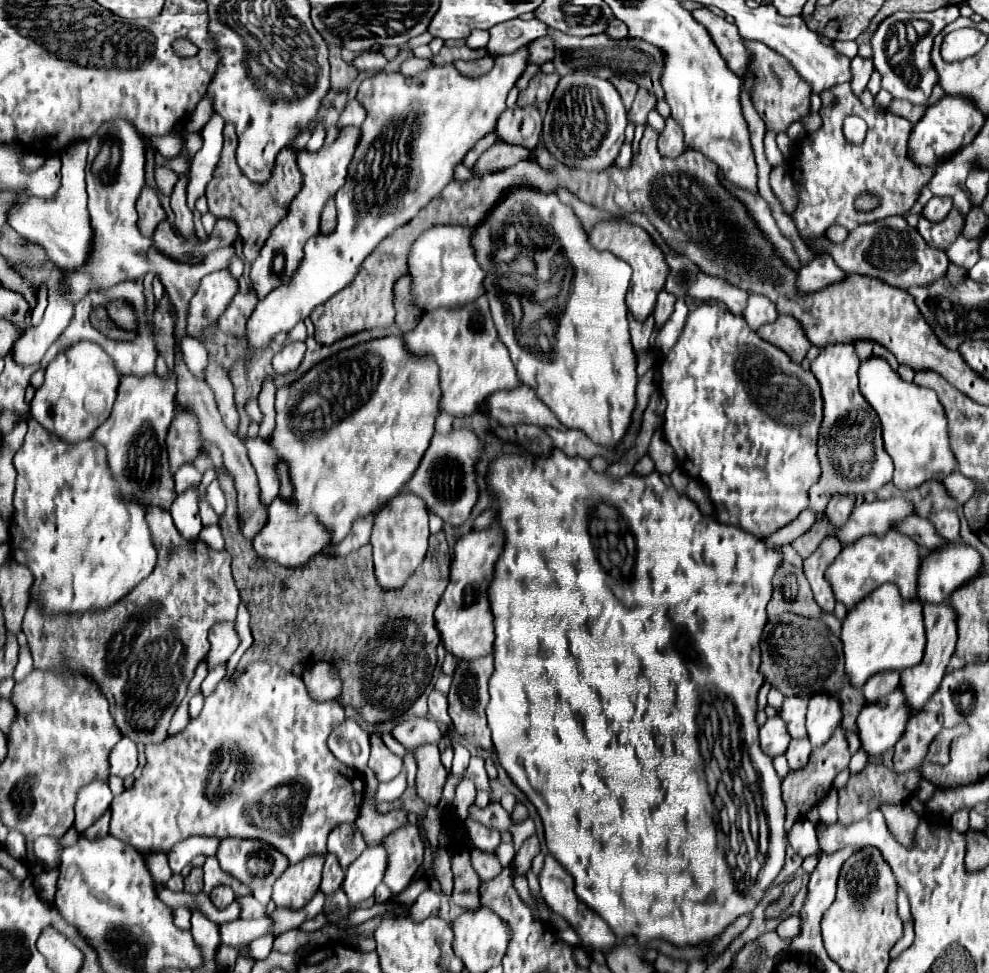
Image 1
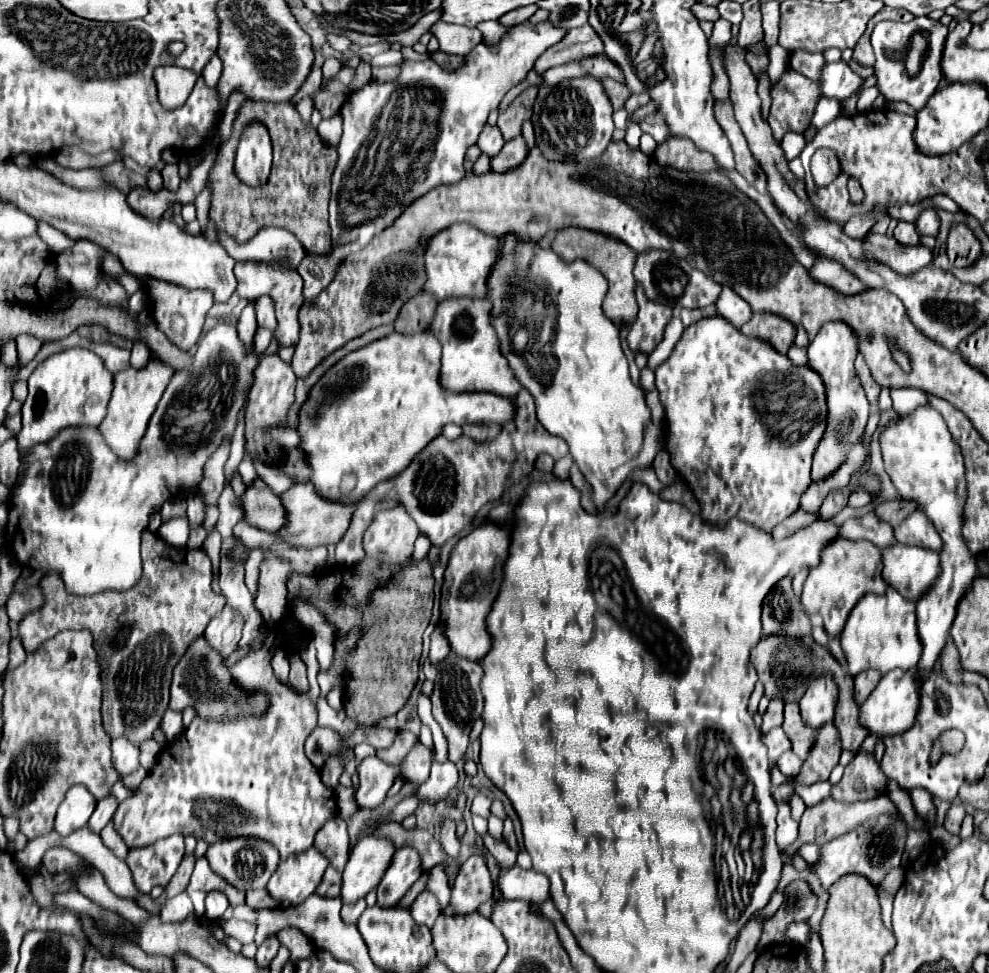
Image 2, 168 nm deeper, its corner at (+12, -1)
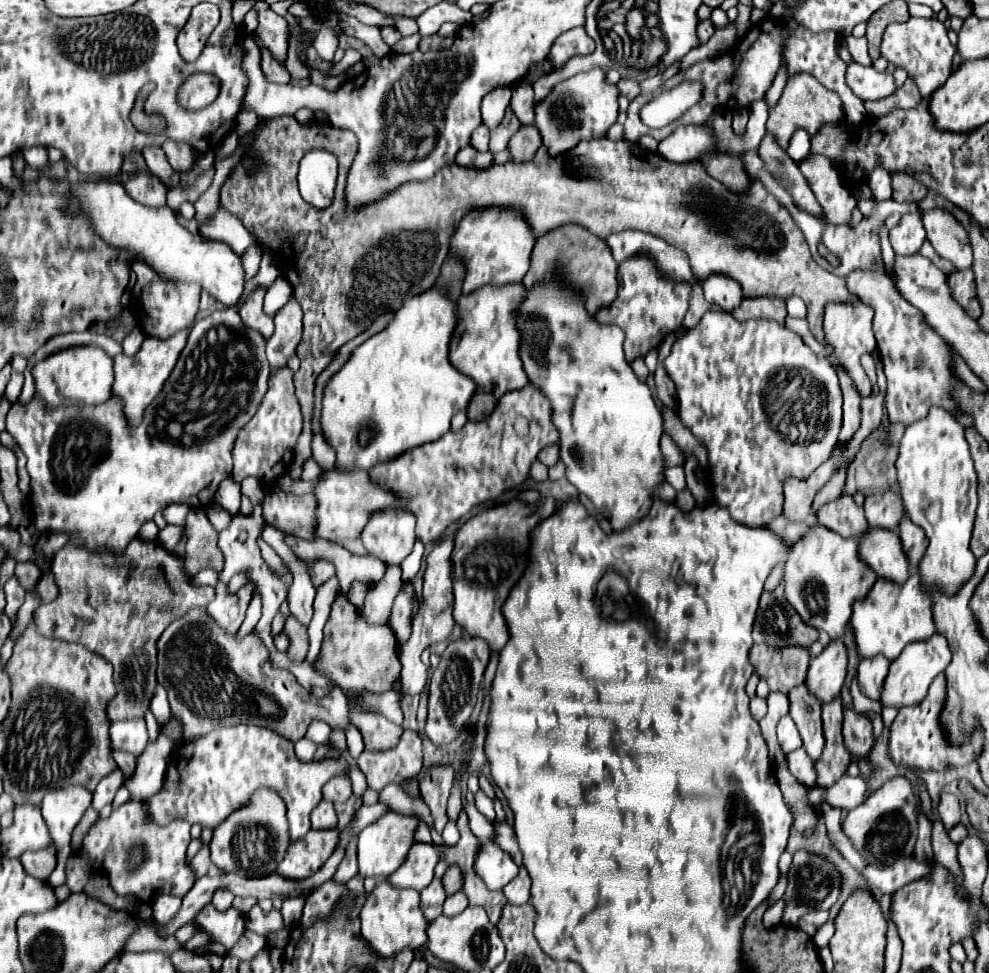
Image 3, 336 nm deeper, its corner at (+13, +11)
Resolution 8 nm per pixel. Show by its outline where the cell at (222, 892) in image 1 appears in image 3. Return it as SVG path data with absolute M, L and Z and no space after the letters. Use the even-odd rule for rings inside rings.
M216 890L214 898L212 898L212 904L218 910L228 910L232 906L232 900L234 900L234 894L230 890Z

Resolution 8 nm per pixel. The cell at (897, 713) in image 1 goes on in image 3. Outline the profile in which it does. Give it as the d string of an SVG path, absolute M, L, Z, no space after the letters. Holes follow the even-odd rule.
M934 634L926 642L910 644L910 648L906 648L906 652L902 652L902 656L898 656L896 660L890 662L888 676L880 690L880 704L894 706L894 708L920 704L926 698L932 680L938 676L938 672L942 672L946 668L948 662L950 662L950 648L942 634Z

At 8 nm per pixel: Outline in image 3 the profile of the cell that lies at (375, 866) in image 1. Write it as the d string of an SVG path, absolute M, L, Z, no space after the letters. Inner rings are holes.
M388 812L380 820L372 822L358 834L358 876L362 878L386 878L390 872L394 872L402 860L406 858L406 852L410 850L410 844L414 842L414 830L418 820L414 816L402 816L398 812Z

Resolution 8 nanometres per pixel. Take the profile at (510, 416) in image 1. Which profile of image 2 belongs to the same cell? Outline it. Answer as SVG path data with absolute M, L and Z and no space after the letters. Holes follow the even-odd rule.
M393 332L347 354L327 372L327 376L319 380L299 414L299 436L303 440L301 448L307 452L307 462L313 470L311 480L321 496L331 502L357 504L373 486L403 472L415 454L419 454L433 440L433 436L441 434L445 424L505 424L513 418L515 406L509 398L489 392L455 394L441 388L439 358L441 344L433 334L421 332L409 336Z

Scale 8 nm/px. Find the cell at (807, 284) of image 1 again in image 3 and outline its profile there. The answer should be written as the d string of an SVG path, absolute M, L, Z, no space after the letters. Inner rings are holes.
M852 270L846 276L846 288L860 296L860 300L868 306L874 308L876 316L874 316L874 334L876 334L876 342L878 342L878 352L880 358L884 362L884 372L888 378L888 394L886 394L886 406L888 406L888 416L890 422L900 422L904 426L922 420L928 412L930 406L942 406L946 410L958 410L958 406L954 404L954 400L950 398L952 392L952 378L954 378L954 368L950 364L950 354L946 350L946 342L934 332L934 328L930 328L922 316L922 312L914 310L914 306L910 302L906 302L898 290L894 288L894 284L888 280L886 274L878 274L872 270Z

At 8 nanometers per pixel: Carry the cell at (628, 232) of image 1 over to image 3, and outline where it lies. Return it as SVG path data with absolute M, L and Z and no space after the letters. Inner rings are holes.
M566 224L540 236L532 250L530 270L522 282L532 286L544 274L554 270L558 262L564 280L586 292L586 308L590 308L590 312L598 312L598 308L610 306L618 298L618 262L614 260L610 246L602 238L590 234L586 228L578 224Z

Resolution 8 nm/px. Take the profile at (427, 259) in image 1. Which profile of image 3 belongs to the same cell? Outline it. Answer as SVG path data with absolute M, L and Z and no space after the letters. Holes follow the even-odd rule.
M480 208L474 212L468 212L456 226L456 230L450 236L450 250L448 256L460 258L464 266L464 284L462 292L470 294L474 288L480 288L484 284L492 286L506 286L514 282L522 282L522 276L530 268L530 252L534 248L534 234L530 232L530 226L522 220L522 216L514 216L514 212L498 212L498 208Z

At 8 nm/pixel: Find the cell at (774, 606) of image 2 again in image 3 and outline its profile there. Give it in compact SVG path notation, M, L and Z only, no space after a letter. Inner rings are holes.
M780 582L774 590L764 590L760 608L754 622L754 642L768 646L810 646L818 640L818 632L804 624L798 612L788 606L784 596L784 584Z

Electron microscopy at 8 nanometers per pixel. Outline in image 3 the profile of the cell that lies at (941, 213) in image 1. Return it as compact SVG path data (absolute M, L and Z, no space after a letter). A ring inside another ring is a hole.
M932 208L922 212L922 222L928 240L942 258L948 258L958 270L970 268L970 240L952 212L944 208Z

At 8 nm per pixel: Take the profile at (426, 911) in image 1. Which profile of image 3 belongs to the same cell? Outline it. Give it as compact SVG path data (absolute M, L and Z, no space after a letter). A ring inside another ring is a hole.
M434 878L422 892L420 892L420 910L426 916L428 922L432 922L436 916L442 914L442 904L444 904L444 888L442 880Z

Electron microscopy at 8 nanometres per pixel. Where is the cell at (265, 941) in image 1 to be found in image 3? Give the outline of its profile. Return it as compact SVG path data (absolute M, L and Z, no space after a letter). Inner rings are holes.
M190 921L180 929L176 931L174 936L180 943L185 943L189 939L191 939L196 933L198 933L198 927L197 925L193 922Z

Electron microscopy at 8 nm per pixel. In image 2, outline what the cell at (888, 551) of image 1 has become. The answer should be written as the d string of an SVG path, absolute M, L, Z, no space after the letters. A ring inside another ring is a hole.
M835 538L827 548L823 548L821 564L809 570L807 580L803 582L801 592L801 604L807 612L807 616L819 616L823 622L823 628L829 636L839 636L851 608L863 598L865 594L883 594L887 590L887 582L881 576L881 552L875 544L867 540L845 540Z

